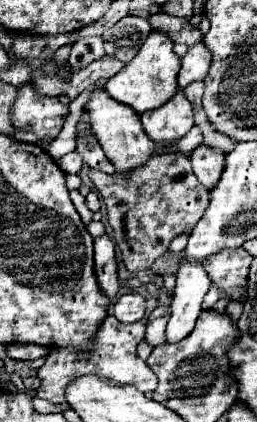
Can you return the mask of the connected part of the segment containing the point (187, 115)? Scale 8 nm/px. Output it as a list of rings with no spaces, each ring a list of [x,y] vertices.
[[[179,91],[169,103],[165,103],[159,109],[145,111],[141,115],[143,131],[147,137],[155,143],[177,143],[183,135],[189,133],[189,129],[195,125],[193,123],[193,107],[185,99],[185,95]]]

